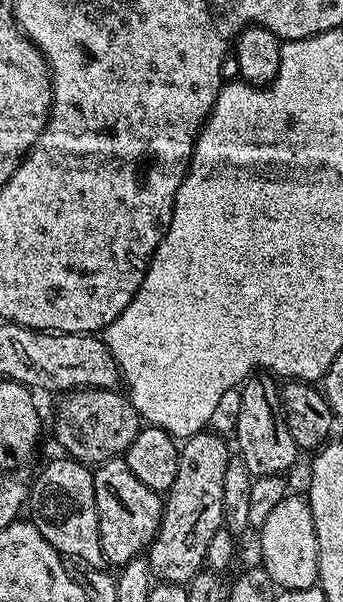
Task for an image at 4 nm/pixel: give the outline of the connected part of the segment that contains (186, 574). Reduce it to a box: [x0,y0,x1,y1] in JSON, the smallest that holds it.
[147,431,231,586]

